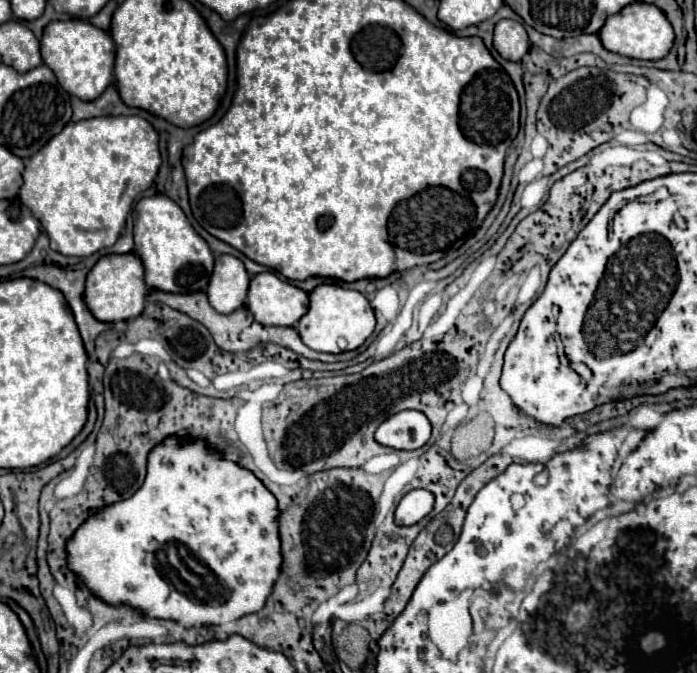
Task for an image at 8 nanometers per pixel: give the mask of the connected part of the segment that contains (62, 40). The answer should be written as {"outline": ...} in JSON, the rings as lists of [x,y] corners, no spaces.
{"outline":[[[79,19],[51,21],[43,29],[41,57],[43,57],[43,63],[51,67],[51,71],[59,79],[59,85],[69,95],[75,95],[83,101],[97,99],[113,81],[115,43],[109,33],[105,33],[103,29],[87,21],[79,21]]]}

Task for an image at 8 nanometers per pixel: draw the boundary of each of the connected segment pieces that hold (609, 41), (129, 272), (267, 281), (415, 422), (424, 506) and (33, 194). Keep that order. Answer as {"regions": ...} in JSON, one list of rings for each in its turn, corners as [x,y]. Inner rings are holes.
{"regions":[[[[633,1],[631,5],[625,5],[619,13],[609,15],[597,35],[603,47],[607,47],[607,51],[633,57],[633,59],[647,59],[647,61],[661,59],[663,55],[667,55],[675,39],[671,31],[671,23],[667,23],[667,17],[663,15],[663,11],[659,11],[657,7],[651,7],[649,3],[639,3],[639,1]]],[[[135,253],[103,255],[87,275],[87,287],[85,287],[87,307],[99,321],[105,323],[115,323],[121,319],[133,319],[141,315],[147,297],[147,285],[143,275],[145,275],[143,263]]],[[[271,271],[253,275],[249,283],[247,309],[261,325],[293,327],[309,307],[309,297],[303,289],[277,277]]],[[[405,409],[391,415],[375,431],[375,439],[381,445],[403,451],[421,449],[429,441],[429,437],[431,437],[431,423],[425,413],[415,409]]],[[[413,489],[409,491],[397,511],[395,511],[395,523],[399,525],[415,525],[423,517],[427,517],[435,507],[435,495],[427,489]]],[[[93,117],[63,127],[59,135],[49,139],[43,149],[33,155],[23,171],[23,187],[19,199],[41,221],[41,227],[51,239],[51,249],[63,255],[87,257],[117,241],[133,201],[155,179],[161,165],[157,133],[143,117]]]]}

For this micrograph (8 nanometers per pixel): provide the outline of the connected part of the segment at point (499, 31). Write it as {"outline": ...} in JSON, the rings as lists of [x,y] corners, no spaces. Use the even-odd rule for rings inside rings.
{"outline":[[[501,19],[495,25],[493,45],[507,61],[521,61],[529,49],[529,37],[525,27],[513,19]]]}

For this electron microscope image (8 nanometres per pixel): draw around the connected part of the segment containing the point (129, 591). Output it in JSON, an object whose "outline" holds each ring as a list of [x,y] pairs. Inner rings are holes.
{"outline":[[[169,435],[161,443],[157,443],[147,457],[147,477],[143,485],[137,489],[135,495],[129,499],[105,505],[101,511],[93,513],[87,521],[79,525],[79,529],[67,539],[65,553],[67,553],[67,567],[77,577],[77,583],[83,583],[97,599],[105,601],[107,605],[129,605],[139,609],[145,617],[153,619],[169,619],[181,623],[183,627],[209,627],[209,625],[223,625],[229,621],[237,621],[239,617],[257,613],[265,607],[267,597],[273,591],[275,581],[283,571],[283,553],[281,553],[281,537],[279,537],[279,517],[281,509],[277,505],[277,497],[263,485],[261,479],[255,477],[253,471],[241,467],[235,461],[223,457],[221,451],[209,447],[203,439],[191,439],[187,435]]]}

